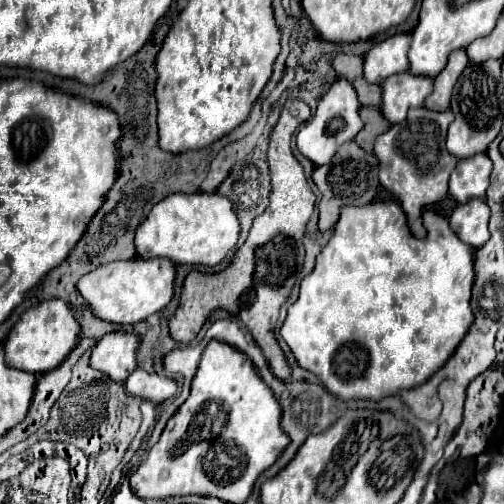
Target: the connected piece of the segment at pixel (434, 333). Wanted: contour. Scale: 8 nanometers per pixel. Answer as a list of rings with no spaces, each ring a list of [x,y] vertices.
[[[377,201],[369,203],[363,207],[343,207],[341,217],[335,225],[335,231],[329,239],[329,243],[323,247],[323,251],[317,255],[315,269],[301,281],[301,291],[297,301],[289,307],[289,313],[283,321],[281,327],[281,337],[293,351],[297,363],[301,369],[311,371],[313,375],[319,377],[323,387],[337,399],[341,401],[351,401],[351,399],[383,399],[389,395],[397,395],[403,389],[413,389],[421,383],[425,383],[455,351],[455,347],[461,343],[463,335],[473,323],[473,311],[471,311],[471,287],[473,287],[473,249],[467,247],[453,231],[447,227],[447,219],[433,213],[433,211],[423,211],[423,227],[427,229],[425,239],[417,239],[407,223],[407,215],[401,207],[399,201]]]

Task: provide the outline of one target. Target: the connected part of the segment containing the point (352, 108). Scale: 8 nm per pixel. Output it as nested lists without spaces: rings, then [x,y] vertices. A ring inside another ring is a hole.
[[[337,79],[331,85],[331,89],[317,101],[315,115],[307,123],[301,125],[301,129],[297,133],[297,149],[317,167],[331,163],[337,149],[343,143],[353,141],[353,137],[363,129],[363,121],[359,117],[359,107],[361,105],[357,101],[357,95],[355,95],[355,89],[351,87],[351,83],[347,83],[347,79]]]

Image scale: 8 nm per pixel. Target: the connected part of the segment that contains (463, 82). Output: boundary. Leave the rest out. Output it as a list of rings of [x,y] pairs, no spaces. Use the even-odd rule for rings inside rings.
[[[487,59],[479,65],[467,65],[451,97],[453,121],[447,131],[447,151],[459,159],[467,159],[477,153],[485,153],[489,143],[499,135],[503,121],[503,83],[501,83],[501,61]]]

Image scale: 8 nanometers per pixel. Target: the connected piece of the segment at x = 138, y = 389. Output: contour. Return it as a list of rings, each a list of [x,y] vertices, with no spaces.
[[[135,369],[125,379],[125,391],[129,395],[143,397],[143,399],[149,399],[153,403],[163,403],[165,399],[175,397],[177,383],[169,377],[163,377],[157,373],[147,373],[143,369]]]

